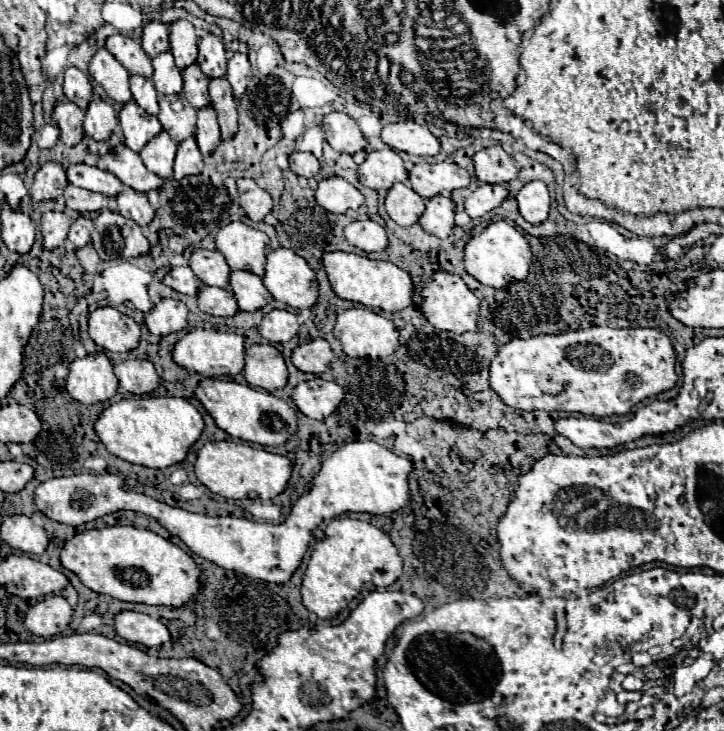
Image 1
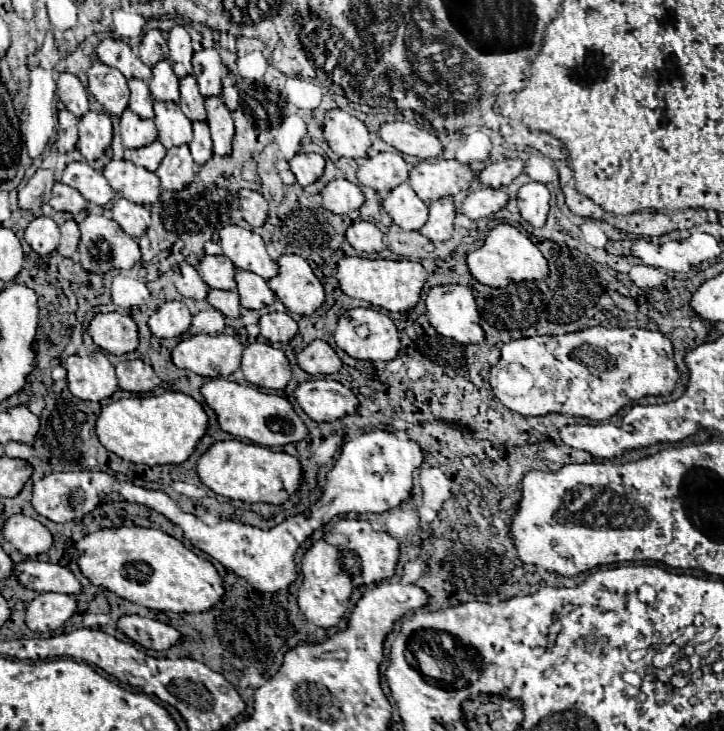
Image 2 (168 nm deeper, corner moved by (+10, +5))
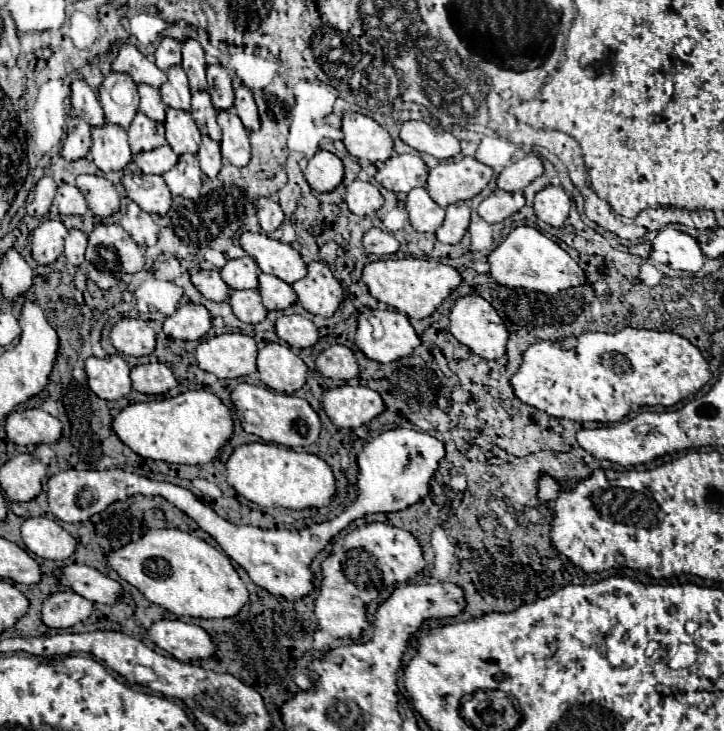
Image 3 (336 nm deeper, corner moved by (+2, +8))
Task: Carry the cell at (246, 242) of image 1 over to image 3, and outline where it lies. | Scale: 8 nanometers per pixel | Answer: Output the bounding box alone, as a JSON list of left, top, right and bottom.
[240,232,306,284]

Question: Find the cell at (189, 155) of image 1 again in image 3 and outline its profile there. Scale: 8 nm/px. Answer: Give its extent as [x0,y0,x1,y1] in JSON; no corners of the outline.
[164,154,202,198]

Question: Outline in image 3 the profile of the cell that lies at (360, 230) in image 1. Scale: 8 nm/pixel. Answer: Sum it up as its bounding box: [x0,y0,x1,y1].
[364,228,400,256]

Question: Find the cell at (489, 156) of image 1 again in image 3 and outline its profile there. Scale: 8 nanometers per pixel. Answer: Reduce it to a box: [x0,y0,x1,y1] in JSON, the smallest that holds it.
[498,154,544,192]

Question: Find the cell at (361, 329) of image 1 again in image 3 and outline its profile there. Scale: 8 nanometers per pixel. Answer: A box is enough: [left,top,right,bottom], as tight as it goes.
[356,310,420,364]

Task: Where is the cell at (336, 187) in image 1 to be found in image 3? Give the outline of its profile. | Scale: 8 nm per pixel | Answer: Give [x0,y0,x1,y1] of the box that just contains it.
[346,180,384,216]

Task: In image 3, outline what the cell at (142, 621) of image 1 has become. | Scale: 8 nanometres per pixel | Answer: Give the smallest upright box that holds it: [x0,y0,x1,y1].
[150,620,214,662]

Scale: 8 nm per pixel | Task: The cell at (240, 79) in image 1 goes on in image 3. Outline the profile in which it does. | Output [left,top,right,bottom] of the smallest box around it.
[234,86,260,132]

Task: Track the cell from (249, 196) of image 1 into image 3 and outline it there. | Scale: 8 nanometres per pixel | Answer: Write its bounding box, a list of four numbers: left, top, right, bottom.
[256,198,284,234]

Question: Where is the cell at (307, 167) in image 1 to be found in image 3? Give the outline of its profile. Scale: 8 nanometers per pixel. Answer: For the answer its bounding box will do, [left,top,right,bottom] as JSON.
[304,150,344,192]

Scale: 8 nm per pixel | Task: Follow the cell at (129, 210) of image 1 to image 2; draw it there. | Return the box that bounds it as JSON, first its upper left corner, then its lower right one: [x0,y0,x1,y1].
[112,199,150,237]

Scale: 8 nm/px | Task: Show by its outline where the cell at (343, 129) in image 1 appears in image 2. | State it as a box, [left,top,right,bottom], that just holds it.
[324,109,372,159]

